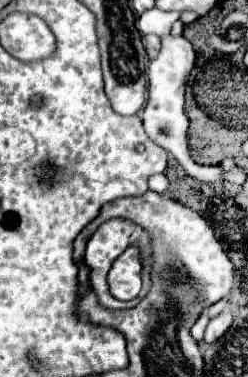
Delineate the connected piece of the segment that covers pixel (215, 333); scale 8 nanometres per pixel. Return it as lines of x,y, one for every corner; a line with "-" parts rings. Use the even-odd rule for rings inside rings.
222,312
218,316
214,316
210,322
208,322
208,328
206,328
206,334
204,334
204,342
210,344
210,342
216,342
232,324
232,314
230,312

